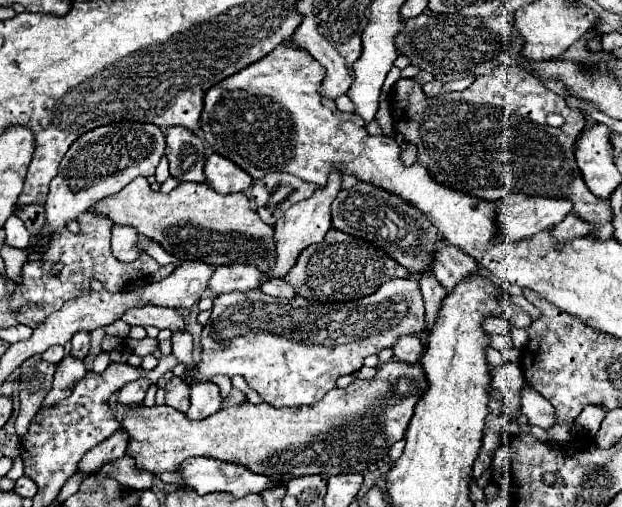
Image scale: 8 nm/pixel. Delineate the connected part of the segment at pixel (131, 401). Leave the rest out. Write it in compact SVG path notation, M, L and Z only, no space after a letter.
M135 380L125 384L119 392L117 392L117 402L123 406L135 406L135 404L143 404L145 398L145 390L151 382L149 380Z

